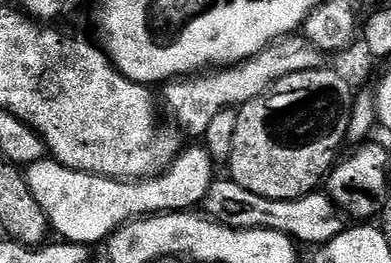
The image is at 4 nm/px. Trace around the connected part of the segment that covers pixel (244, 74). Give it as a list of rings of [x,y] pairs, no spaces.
[[[287,35],[273,41],[264,51],[237,65],[219,68],[205,75],[191,75],[167,81],[161,86],[160,101],[166,104],[170,117],[175,126],[183,134],[205,138],[208,123],[222,109],[238,109],[246,105],[253,97],[260,97],[273,90],[274,82],[281,77],[287,77],[300,71],[312,71],[323,68],[327,64],[327,54],[319,52],[317,46],[303,35]]]

